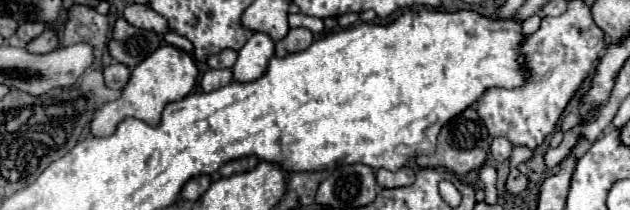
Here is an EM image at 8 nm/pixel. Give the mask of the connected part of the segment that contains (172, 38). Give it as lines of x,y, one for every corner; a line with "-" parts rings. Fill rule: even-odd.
166,33
166,35
164,35
164,39
166,39
166,43
174,45
174,47
188,49
188,53
190,53
190,55
194,53
194,45
192,45
186,37
182,37
182,35
178,35
178,33

